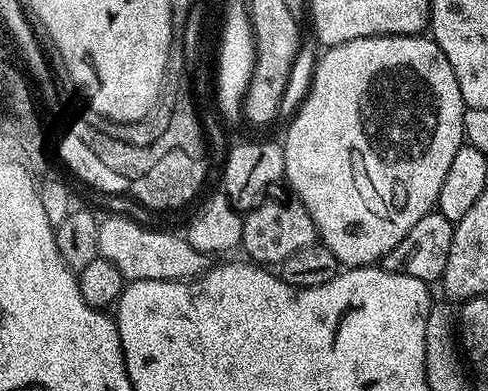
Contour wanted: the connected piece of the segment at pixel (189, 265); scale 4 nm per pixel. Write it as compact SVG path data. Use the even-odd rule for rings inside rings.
M108 215L100 221L98 227L99 256L105 257L128 281L145 281L146 279L162 279L163 281L190 281L205 272L209 268L209 258L198 252L183 236L175 237L175 232L162 229L150 229L131 221L129 217L117 217Z

